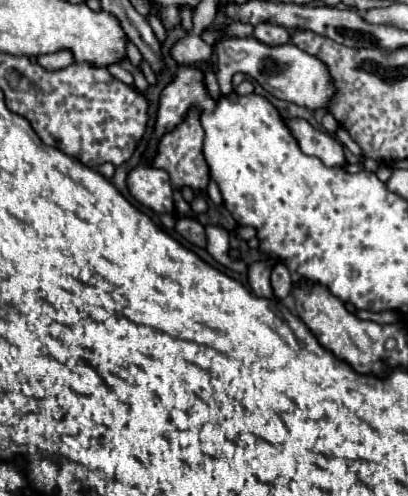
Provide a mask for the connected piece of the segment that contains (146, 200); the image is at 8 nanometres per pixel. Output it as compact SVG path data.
M143 165L129 173L127 177L129 193L141 205L153 209L155 213L173 213L173 187L165 171Z

